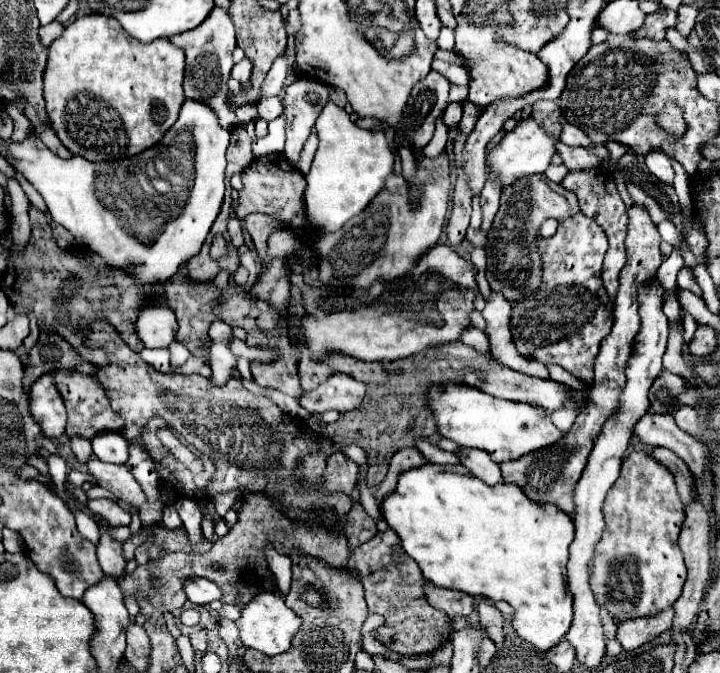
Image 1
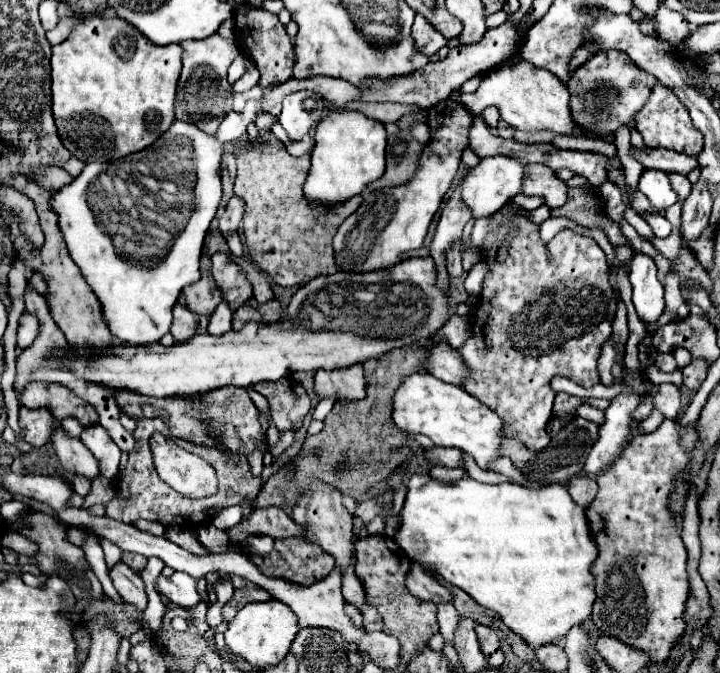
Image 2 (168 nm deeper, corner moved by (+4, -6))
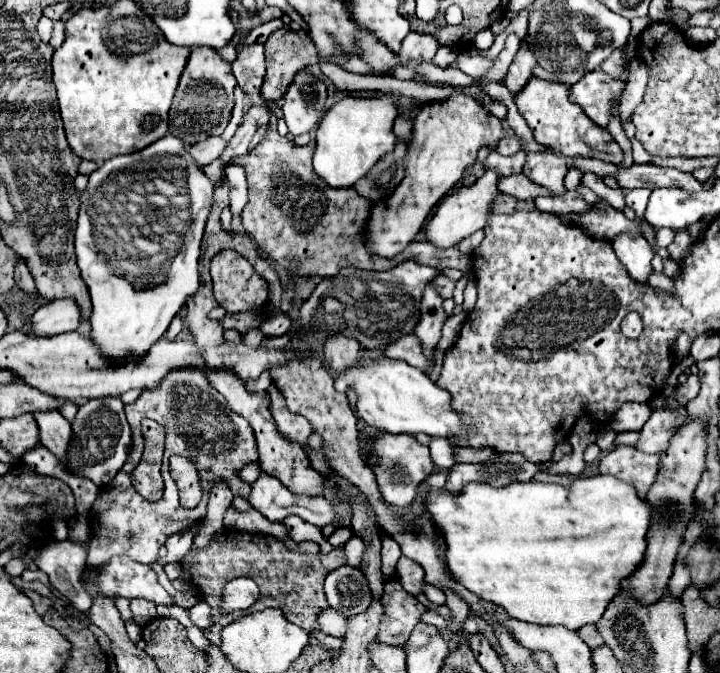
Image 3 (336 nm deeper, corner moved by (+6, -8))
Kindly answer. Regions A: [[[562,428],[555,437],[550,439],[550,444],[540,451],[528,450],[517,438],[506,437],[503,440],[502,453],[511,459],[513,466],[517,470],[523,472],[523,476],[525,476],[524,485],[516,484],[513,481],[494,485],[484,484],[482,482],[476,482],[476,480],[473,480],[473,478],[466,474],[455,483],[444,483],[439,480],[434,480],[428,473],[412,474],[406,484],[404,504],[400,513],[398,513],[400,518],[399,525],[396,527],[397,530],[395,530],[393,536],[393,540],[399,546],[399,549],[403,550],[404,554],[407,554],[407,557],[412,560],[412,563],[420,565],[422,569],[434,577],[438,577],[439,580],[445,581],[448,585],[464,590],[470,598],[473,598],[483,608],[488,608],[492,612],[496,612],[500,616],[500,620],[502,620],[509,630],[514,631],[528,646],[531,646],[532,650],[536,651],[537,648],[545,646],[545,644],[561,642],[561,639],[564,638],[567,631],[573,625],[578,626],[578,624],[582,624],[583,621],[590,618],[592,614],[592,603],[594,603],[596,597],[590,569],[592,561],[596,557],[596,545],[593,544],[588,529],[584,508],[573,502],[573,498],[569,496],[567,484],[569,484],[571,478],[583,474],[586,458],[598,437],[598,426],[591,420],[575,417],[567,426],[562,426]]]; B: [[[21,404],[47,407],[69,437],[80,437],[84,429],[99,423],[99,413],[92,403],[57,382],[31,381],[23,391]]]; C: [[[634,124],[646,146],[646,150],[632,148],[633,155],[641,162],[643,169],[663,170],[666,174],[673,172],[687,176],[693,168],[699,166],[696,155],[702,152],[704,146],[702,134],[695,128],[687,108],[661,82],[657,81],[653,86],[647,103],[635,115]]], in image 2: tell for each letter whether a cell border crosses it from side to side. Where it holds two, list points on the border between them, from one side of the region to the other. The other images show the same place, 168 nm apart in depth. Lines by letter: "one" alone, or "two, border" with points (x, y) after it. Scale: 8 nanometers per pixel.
A: two, border (524, 486), (535, 489), (548, 484), (562, 484), (566, 487)
B: two, border (60, 421), (65, 417), (73, 417), (84, 428)
C: two, border (646, 148), (666, 148), (695, 155)

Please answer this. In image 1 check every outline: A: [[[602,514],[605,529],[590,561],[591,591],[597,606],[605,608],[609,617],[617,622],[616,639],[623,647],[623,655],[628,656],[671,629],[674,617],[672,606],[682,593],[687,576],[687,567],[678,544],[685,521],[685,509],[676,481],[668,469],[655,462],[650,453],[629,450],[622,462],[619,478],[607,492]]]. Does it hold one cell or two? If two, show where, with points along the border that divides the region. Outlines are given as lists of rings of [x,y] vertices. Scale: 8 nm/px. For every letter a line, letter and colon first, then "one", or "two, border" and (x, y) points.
A: two, border (672, 607), (653, 615), (629, 618), (617, 622)

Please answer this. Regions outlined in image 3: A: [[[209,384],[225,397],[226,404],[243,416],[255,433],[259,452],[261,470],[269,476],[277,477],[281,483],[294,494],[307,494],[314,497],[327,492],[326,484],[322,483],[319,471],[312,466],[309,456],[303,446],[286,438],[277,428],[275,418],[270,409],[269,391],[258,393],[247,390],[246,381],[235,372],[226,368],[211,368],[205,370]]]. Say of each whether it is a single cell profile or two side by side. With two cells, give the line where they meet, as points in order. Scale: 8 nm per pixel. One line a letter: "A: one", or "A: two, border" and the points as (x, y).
A: one

